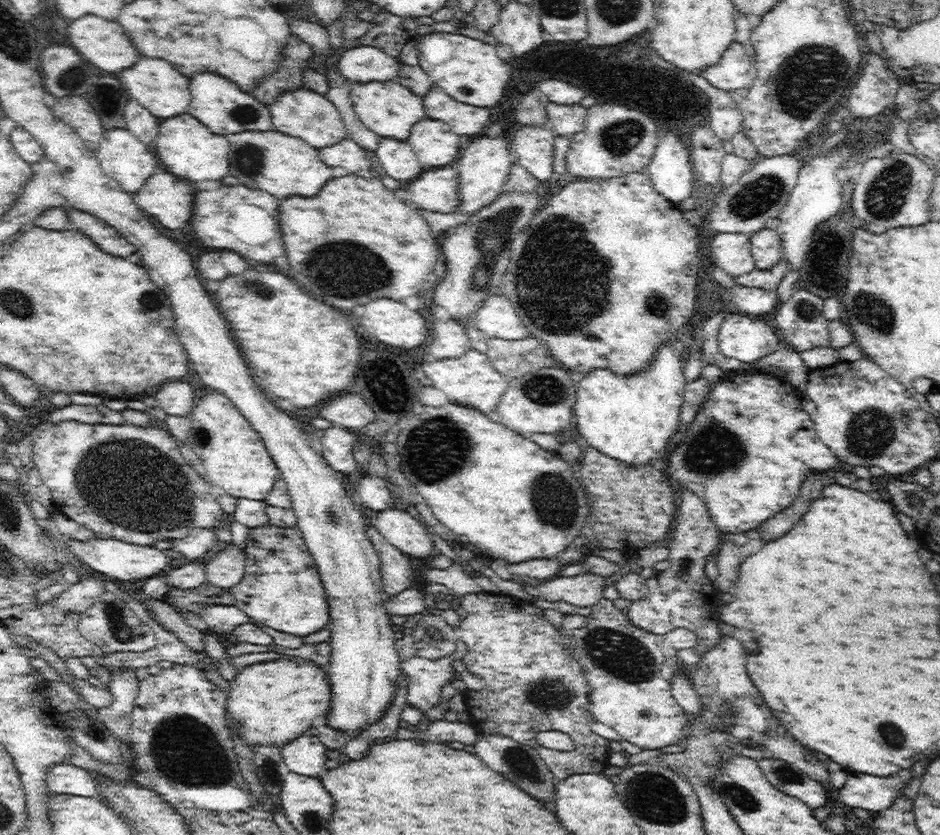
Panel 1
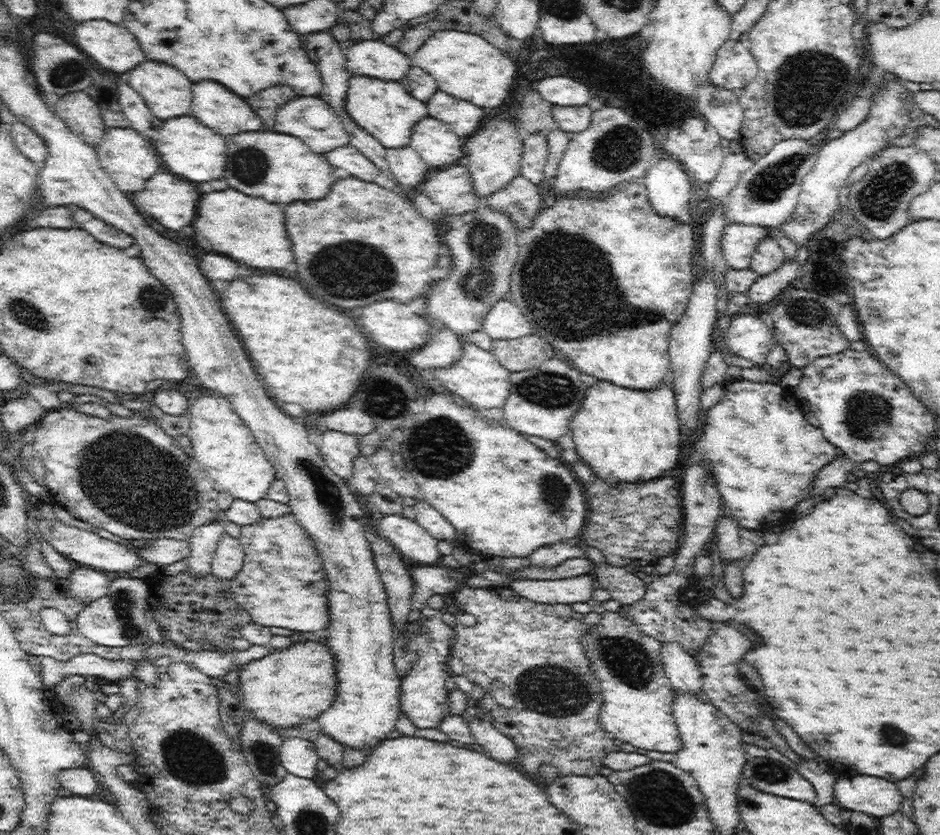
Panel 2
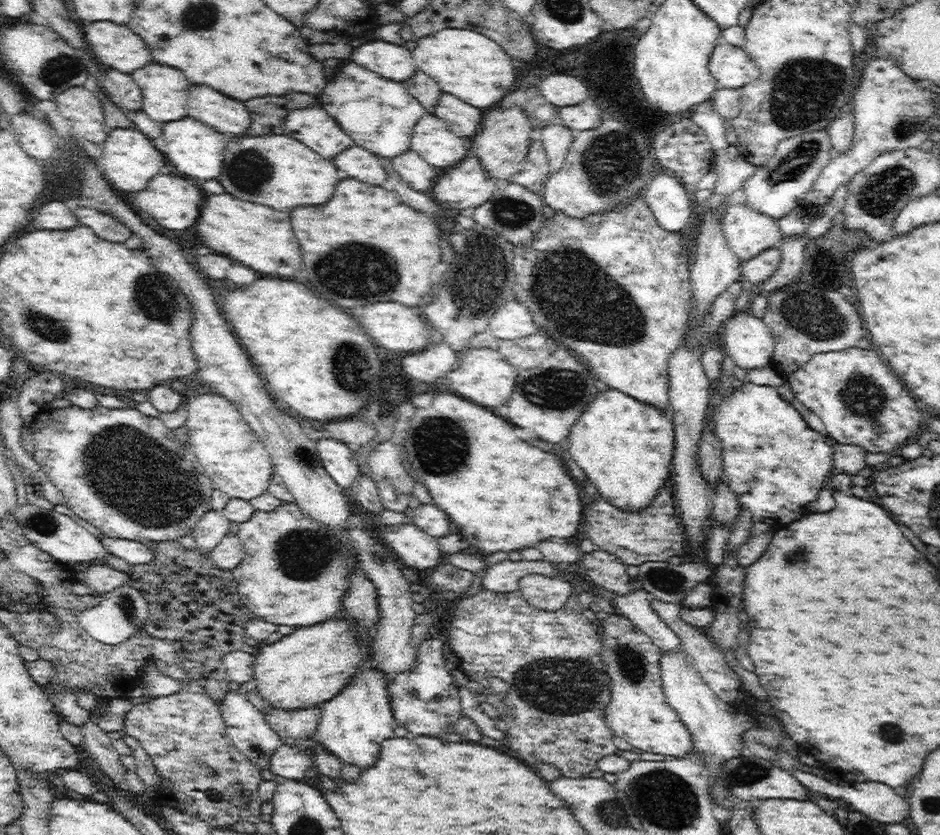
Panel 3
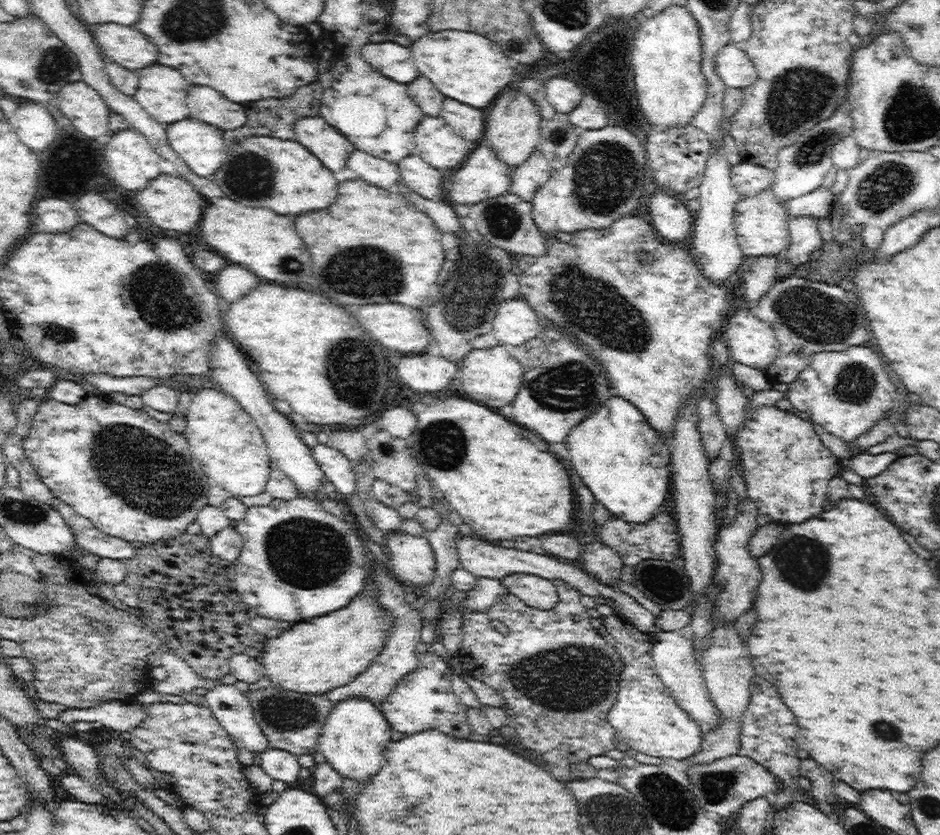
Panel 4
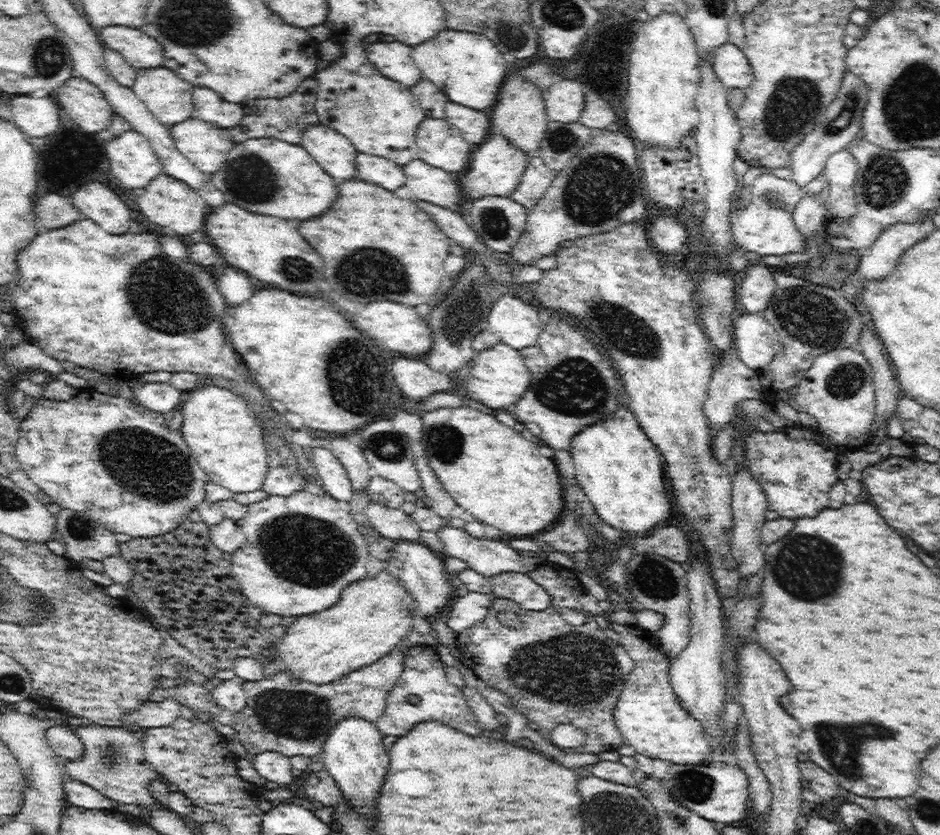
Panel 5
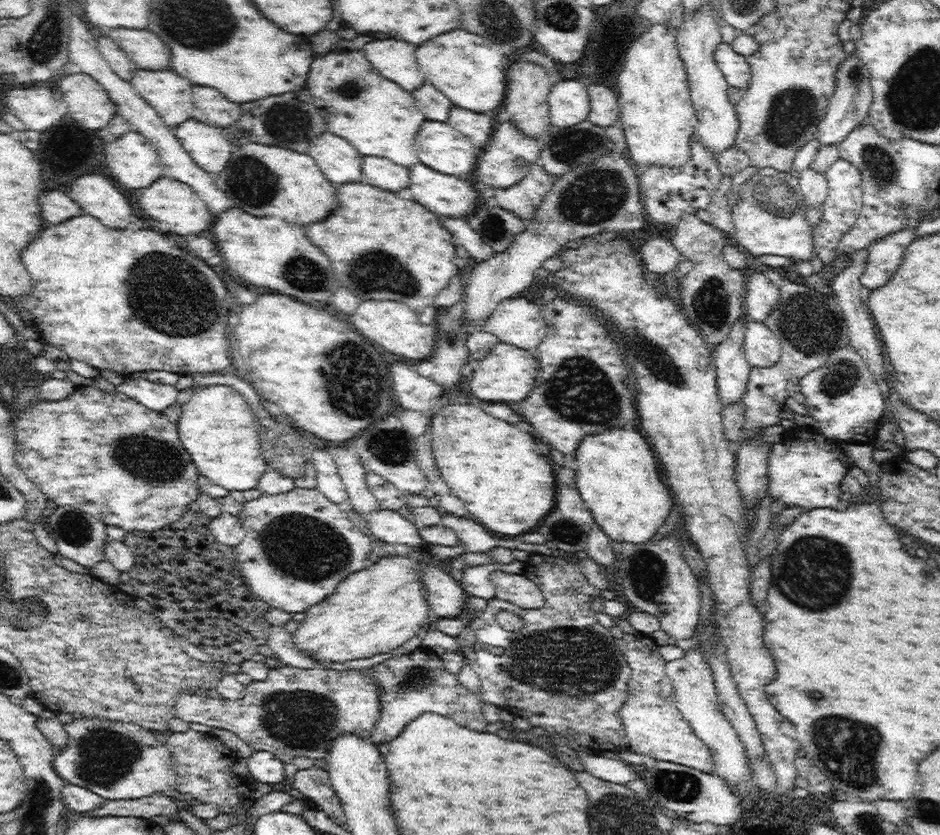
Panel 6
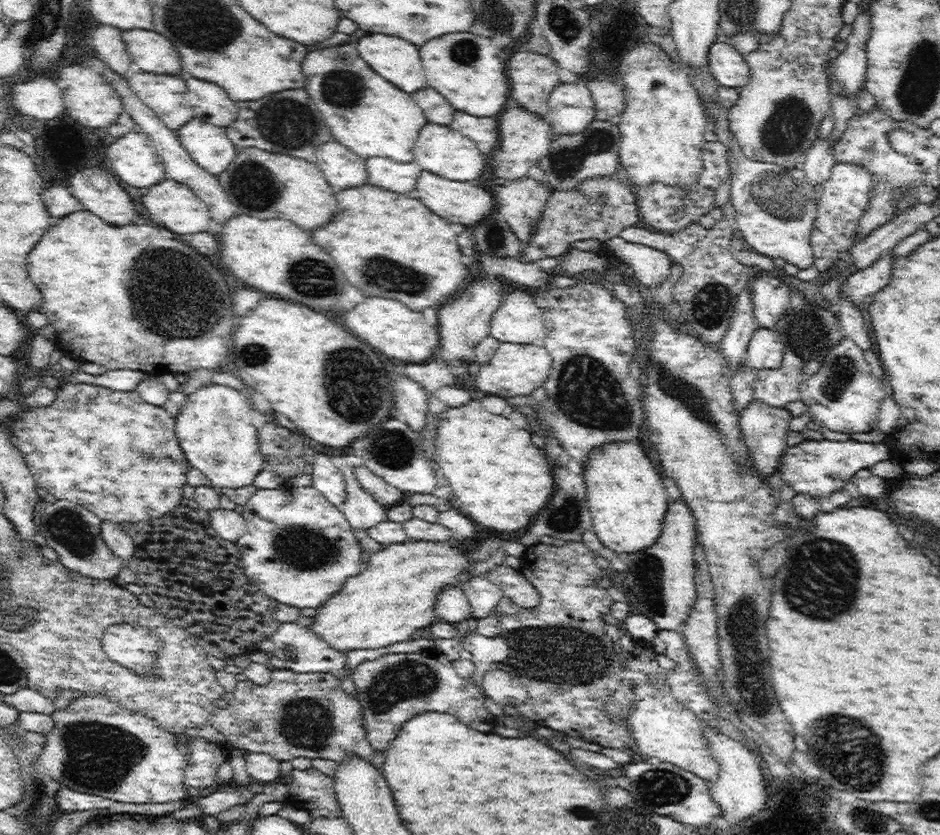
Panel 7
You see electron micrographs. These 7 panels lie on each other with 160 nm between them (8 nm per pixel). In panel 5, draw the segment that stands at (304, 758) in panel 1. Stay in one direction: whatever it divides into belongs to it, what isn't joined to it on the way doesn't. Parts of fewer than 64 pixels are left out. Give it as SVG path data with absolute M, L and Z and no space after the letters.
M276 751L257 754L252 760L254 769L267 781L284 786L292 781L290 757Z

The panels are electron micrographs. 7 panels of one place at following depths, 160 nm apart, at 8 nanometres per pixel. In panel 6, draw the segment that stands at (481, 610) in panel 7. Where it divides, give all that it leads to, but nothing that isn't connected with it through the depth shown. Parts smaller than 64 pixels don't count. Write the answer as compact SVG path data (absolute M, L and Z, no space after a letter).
M515 560L508 564L501 562L487 562L486 564L471 566L465 569L460 583L466 594L490 600L496 597L496 590L490 580L494 571L503 571L511 574L522 574L524 562Z

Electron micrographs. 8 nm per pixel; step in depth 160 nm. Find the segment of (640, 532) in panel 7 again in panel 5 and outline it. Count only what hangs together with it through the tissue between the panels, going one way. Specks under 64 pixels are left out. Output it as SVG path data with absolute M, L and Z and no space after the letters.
M625 405L610 418L576 433L569 451L576 467L576 481L596 509L596 514L622 532L644 534L660 524L675 510L664 488L664 461L661 452Z

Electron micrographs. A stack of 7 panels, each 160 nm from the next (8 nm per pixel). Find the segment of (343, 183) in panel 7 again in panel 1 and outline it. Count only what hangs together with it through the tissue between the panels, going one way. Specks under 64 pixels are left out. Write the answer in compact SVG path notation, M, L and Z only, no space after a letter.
M304 86L280 93L279 98L270 105L269 110L272 114L274 130L301 138L314 148L332 146L347 138L342 115L335 104L326 95L318 94Z

